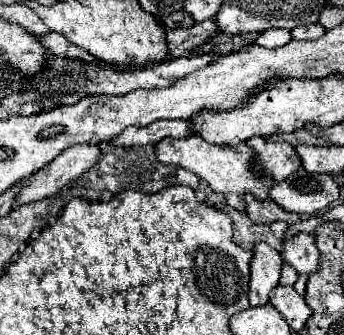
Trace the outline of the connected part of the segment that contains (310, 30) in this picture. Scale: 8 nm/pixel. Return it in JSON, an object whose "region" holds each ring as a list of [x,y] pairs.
{"region":[[[312,23],[312,25],[300,25],[292,31],[292,39],[318,39],[324,35],[324,27],[320,23]]]}

